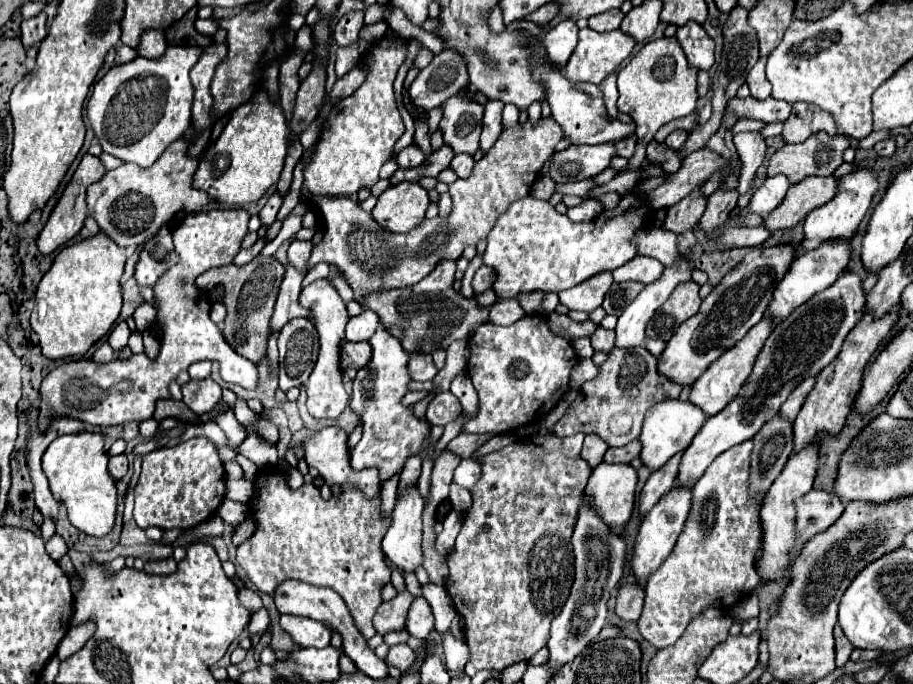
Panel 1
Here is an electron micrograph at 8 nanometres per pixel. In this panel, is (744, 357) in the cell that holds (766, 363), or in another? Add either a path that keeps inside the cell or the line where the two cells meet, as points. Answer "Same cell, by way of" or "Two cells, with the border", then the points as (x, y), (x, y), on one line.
Two cells, with the border (708, 417), (719, 414), (719, 411), (722, 411), (737, 397), (741, 387), (743, 387), (749, 375), (751, 375), (755, 361), (777, 323)

